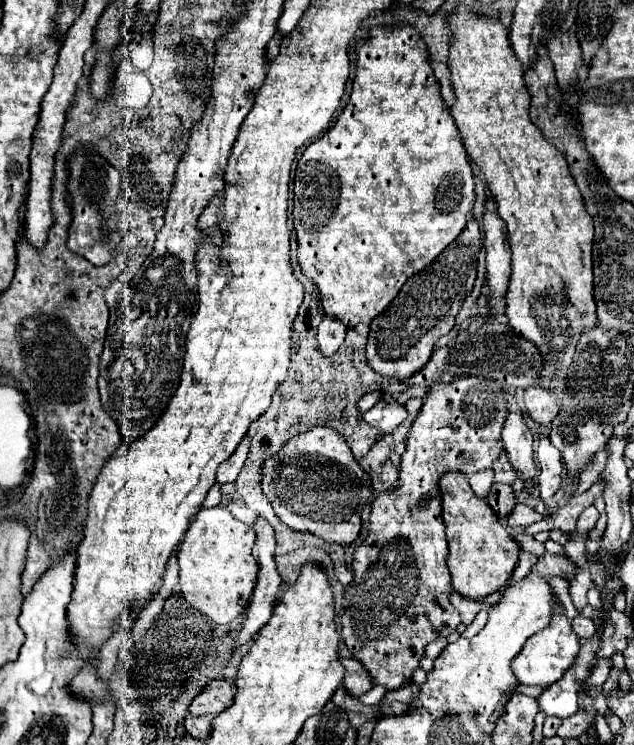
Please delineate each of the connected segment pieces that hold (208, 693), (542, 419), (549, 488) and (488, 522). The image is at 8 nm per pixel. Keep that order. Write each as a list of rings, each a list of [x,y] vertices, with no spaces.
[[[212,681],[206,687],[200,689],[196,699],[190,703],[190,713],[192,715],[204,715],[204,713],[214,713],[218,715],[224,711],[236,695],[236,685],[232,681]]]
[[[530,387],[524,391],[526,411],[538,425],[550,425],[558,415],[558,403],[554,393],[542,387]]]
[[[540,437],[538,461],[540,461],[540,475],[538,475],[540,497],[550,499],[562,487],[562,457],[560,451],[552,447],[548,437]]]
[[[444,473],[440,479],[440,493],[448,541],[446,565],[452,575],[452,587],[468,599],[484,599],[502,589],[510,579],[518,559],[518,545],[512,541],[508,529],[498,521],[492,507],[476,497],[466,475]]]

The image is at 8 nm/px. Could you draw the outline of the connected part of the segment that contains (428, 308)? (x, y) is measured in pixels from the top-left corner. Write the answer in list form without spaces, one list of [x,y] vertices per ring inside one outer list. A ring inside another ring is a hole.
[[[470,219],[458,239],[450,243],[450,247],[444,249],[426,269],[412,275],[394,301],[370,323],[366,357],[376,373],[404,379],[428,363],[434,343],[456,325],[456,315],[474,287],[480,249],[482,233],[476,219]]]

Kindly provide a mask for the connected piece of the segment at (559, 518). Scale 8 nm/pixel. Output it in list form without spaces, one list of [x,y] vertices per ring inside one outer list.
[[[594,483],[586,493],[578,495],[578,497],[570,497],[566,505],[558,507],[554,513],[550,513],[548,517],[544,517],[542,521],[528,525],[524,531],[532,536],[540,533],[540,531],[552,531],[552,529],[560,529],[562,533],[574,533],[576,531],[578,515],[588,505],[592,505],[596,497],[602,495],[602,489],[604,489],[604,483]]]

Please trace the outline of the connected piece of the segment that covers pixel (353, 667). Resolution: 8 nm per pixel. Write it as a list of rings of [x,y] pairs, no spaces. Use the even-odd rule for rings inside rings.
[[[348,657],[348,659],[342,659],[342,665],[346,667],[344,687],[348,689],[348,693],[352,693],[354,697],[360,697],[362,693],[366,693],[374,687],[372,679],[368,679],[366,667],[362,667],[360,661],[356,661],[354,657]]]

